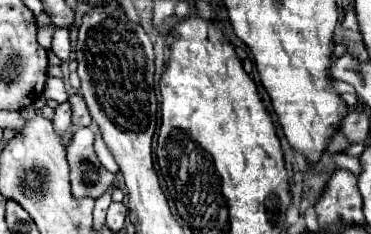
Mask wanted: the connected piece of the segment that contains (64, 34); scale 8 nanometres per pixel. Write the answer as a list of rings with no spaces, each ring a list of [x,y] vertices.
[[[56,27],[54,39],[52,39],[52,51],[54,51],[62,61],[68,61],[68,57],[70,57],[70,37],[68,37],[68,31],[66,31],[66,29]]]

